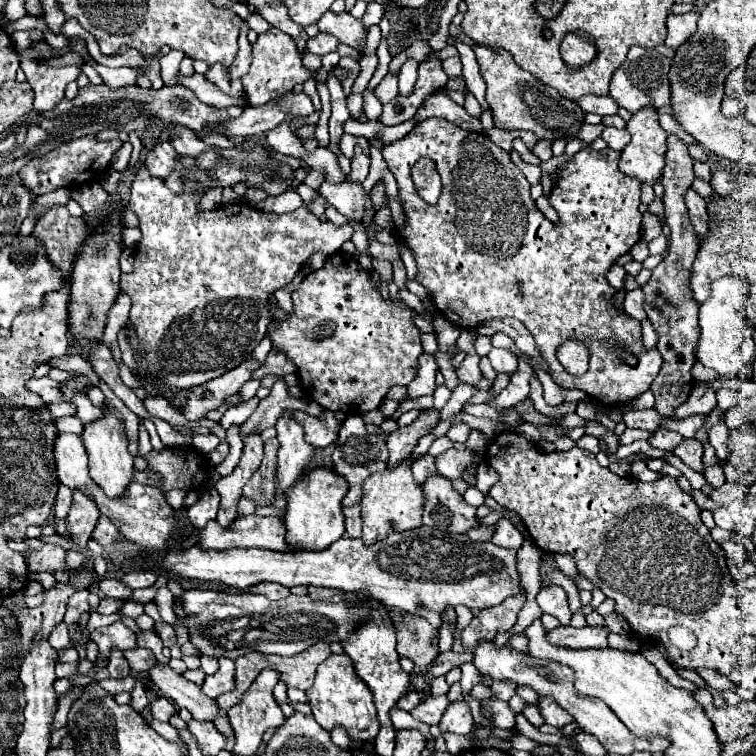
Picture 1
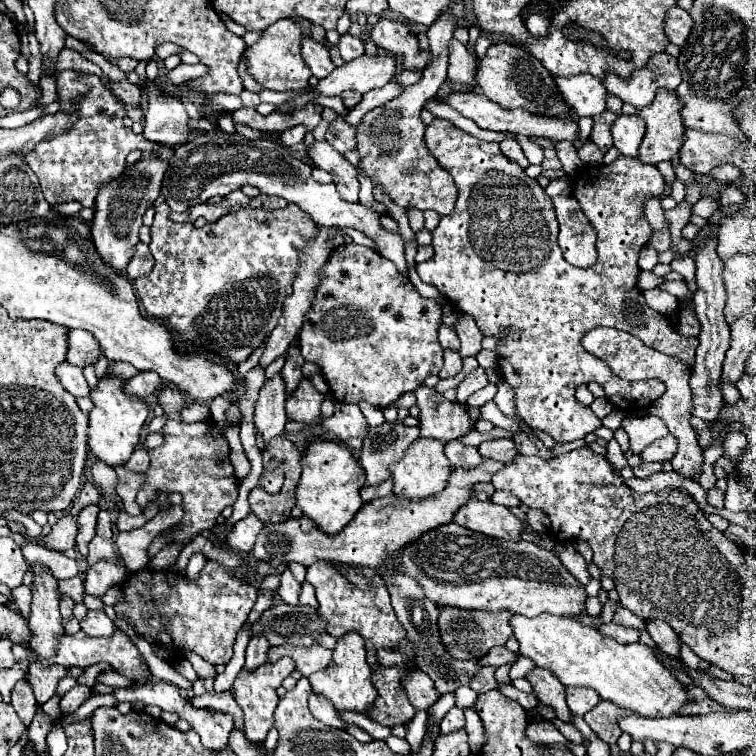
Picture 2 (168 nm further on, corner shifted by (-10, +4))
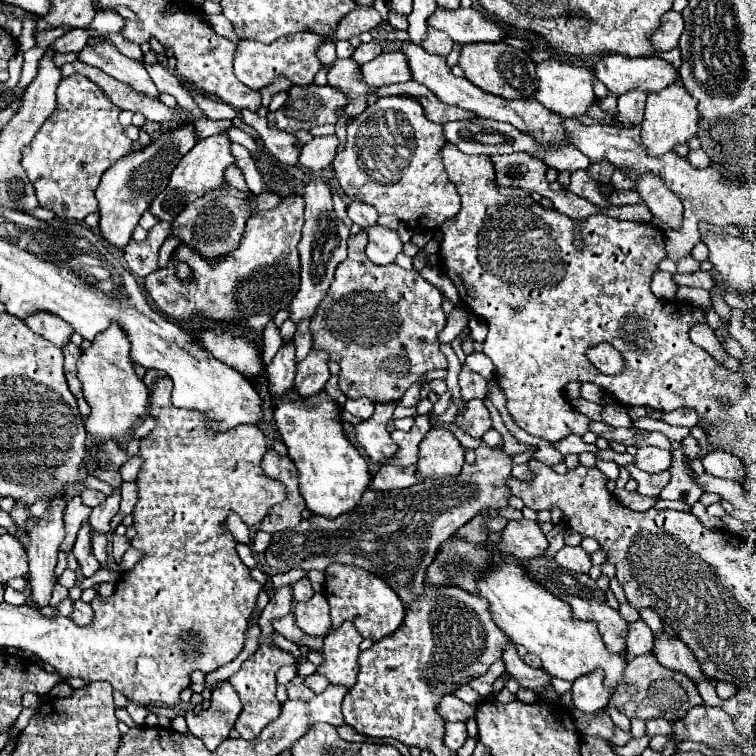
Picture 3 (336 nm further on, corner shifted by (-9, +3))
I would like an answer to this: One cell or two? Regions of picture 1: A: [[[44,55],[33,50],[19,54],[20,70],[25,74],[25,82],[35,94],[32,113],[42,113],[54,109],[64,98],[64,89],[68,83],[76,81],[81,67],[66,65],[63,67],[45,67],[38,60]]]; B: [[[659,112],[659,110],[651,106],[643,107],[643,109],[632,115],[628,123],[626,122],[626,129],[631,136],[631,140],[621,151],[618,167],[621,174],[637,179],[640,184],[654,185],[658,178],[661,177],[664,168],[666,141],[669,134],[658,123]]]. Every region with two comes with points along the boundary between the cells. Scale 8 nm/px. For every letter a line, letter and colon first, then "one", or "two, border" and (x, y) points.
A: one
B: one

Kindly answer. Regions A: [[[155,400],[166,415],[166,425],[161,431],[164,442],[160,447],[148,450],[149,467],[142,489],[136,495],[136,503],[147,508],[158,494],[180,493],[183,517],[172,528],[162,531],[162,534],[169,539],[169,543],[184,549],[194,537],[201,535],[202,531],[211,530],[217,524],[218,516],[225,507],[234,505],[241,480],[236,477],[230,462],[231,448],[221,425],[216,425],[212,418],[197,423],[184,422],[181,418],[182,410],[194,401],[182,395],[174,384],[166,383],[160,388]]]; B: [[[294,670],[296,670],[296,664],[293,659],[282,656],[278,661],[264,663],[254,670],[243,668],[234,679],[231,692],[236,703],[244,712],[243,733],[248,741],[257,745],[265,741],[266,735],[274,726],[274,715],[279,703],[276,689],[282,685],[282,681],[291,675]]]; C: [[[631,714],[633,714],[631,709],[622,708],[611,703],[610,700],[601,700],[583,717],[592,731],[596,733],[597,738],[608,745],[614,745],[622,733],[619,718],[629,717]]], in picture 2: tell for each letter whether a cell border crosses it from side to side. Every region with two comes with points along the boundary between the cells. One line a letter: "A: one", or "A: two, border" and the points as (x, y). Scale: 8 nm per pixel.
A: one
B: one
C: one

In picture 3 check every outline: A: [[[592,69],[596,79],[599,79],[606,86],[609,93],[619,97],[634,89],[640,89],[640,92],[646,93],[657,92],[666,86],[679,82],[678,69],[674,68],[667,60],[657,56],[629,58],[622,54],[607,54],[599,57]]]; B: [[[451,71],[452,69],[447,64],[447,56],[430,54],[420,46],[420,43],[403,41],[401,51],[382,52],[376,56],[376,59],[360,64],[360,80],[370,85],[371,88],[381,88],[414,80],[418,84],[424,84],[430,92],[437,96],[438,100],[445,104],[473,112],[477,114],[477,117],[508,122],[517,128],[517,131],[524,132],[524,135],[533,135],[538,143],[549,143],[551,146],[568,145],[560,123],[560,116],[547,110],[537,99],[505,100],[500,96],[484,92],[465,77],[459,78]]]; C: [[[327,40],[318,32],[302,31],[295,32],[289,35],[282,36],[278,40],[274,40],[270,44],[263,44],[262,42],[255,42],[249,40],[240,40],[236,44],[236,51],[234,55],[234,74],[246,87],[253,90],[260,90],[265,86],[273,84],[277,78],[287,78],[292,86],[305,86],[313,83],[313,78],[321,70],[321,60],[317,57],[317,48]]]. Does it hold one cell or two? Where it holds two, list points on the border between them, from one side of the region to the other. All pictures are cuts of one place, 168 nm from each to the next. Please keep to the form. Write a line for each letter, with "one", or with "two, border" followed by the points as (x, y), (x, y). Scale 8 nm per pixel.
A: one
B: two, border (401, 51), (407, 65), (412, 79)
C: one

